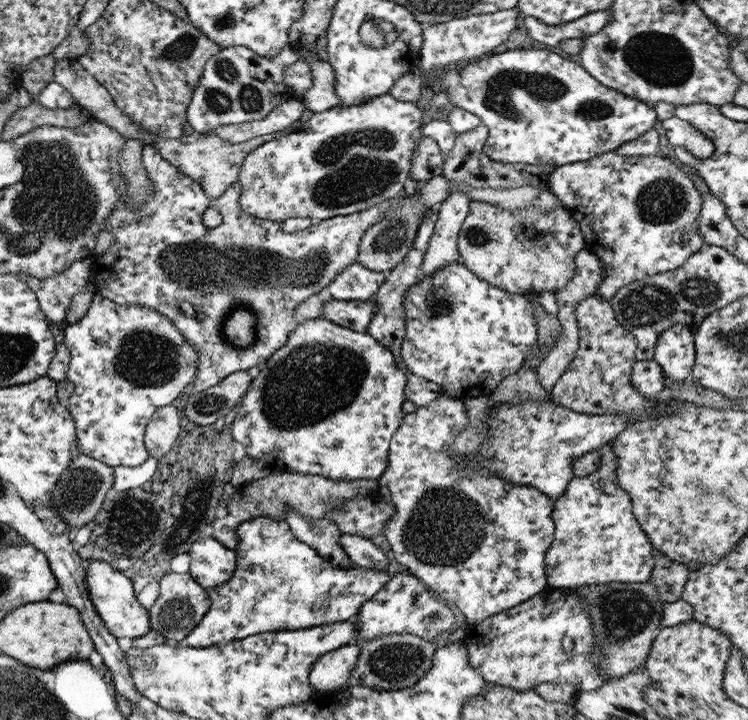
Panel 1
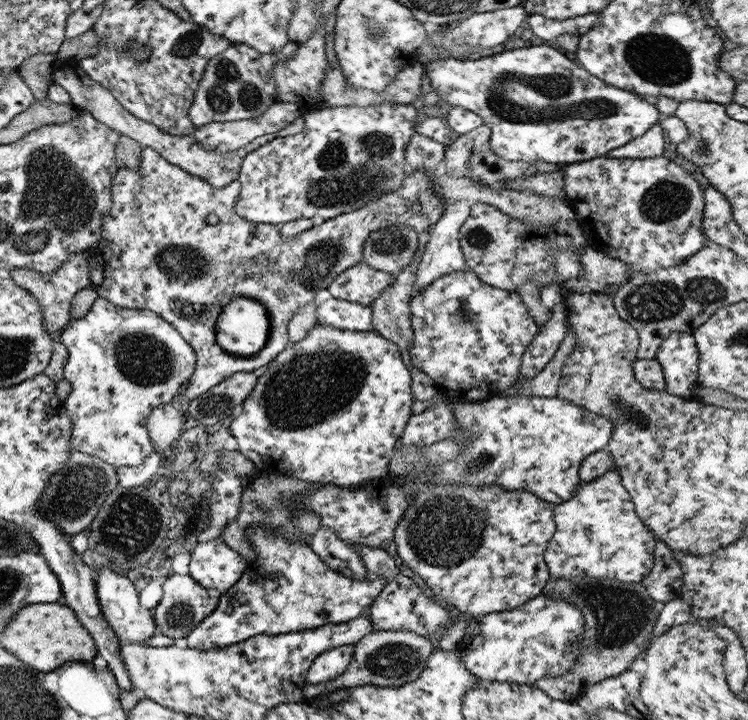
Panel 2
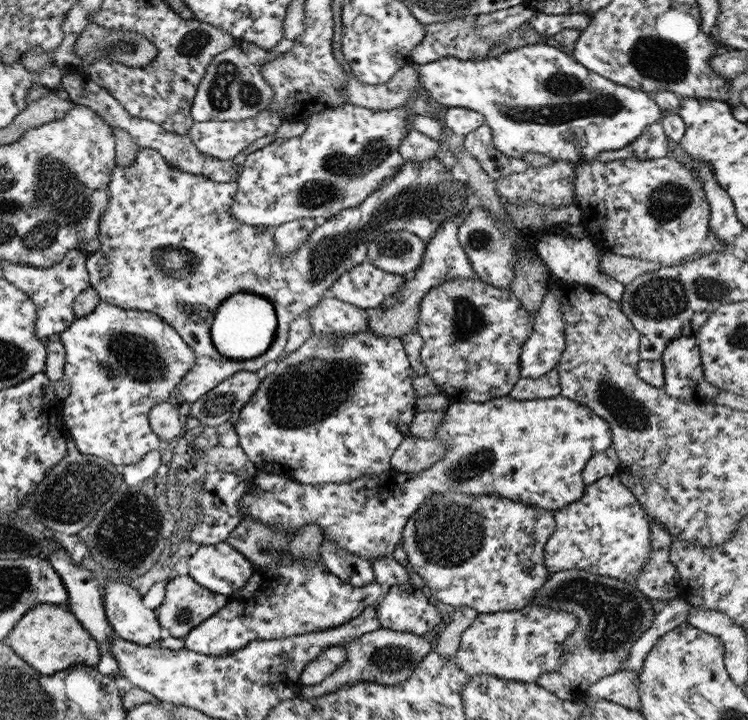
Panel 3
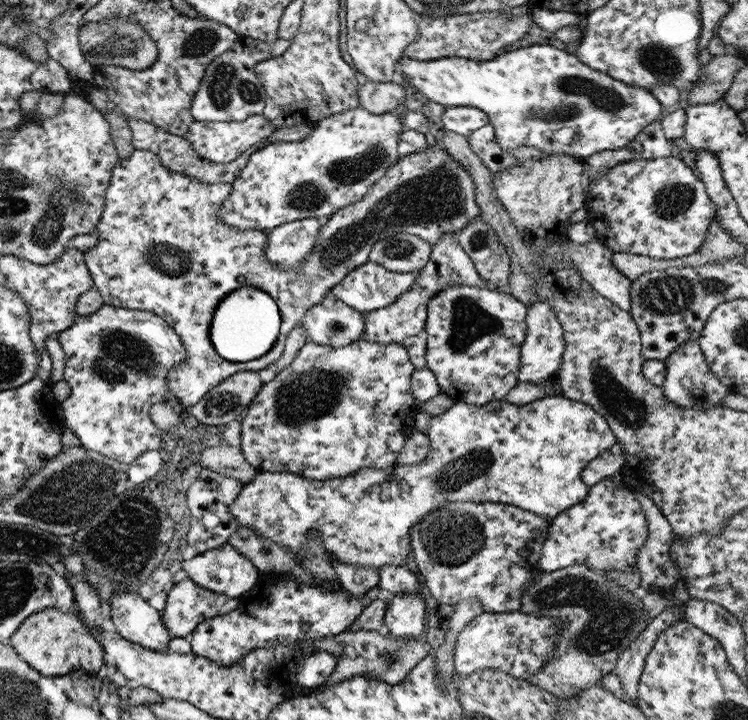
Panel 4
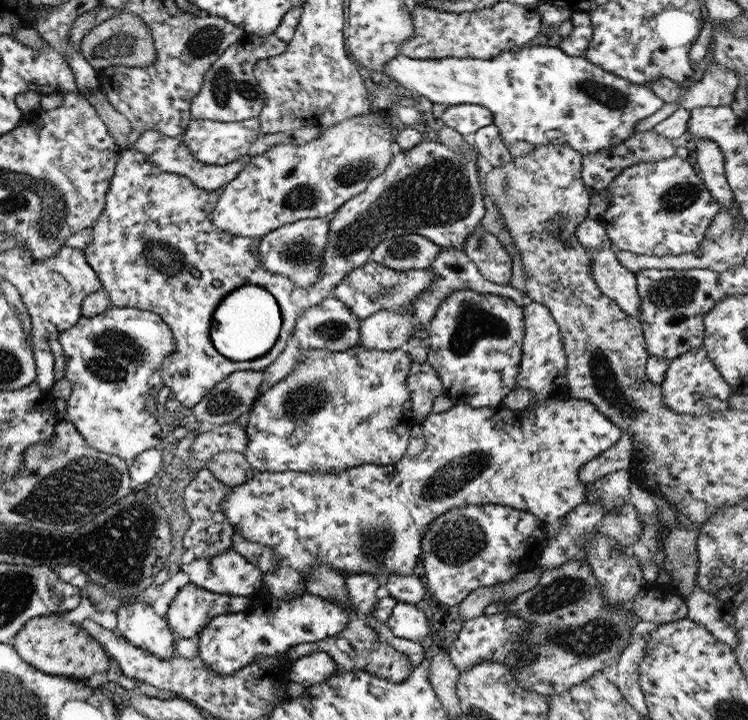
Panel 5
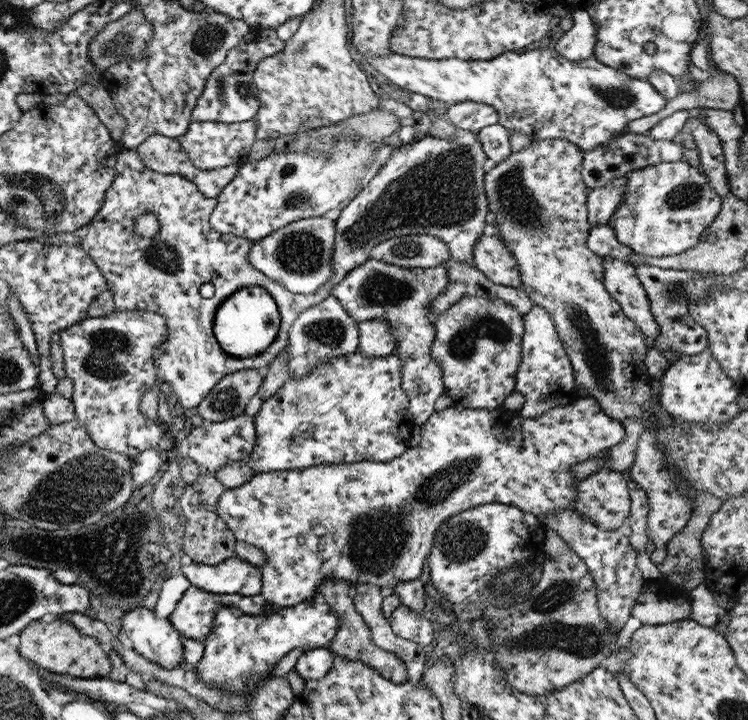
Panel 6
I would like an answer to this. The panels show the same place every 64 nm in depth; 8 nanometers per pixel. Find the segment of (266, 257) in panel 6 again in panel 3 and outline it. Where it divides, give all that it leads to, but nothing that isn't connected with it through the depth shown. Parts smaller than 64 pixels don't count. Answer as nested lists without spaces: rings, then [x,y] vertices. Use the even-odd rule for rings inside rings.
[[[301,218],[274,227],[272,234],[273,242],[275,242],[275,247],[273,247],[275,258],[293,254],[309,238],[315,226],[313,219]]]

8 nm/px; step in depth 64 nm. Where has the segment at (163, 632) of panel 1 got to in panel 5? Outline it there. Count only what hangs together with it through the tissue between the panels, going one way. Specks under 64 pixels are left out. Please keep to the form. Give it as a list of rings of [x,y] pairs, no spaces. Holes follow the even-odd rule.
[[[187,583],[177,591],[177,594],[171,600],[164,619],[167,627],[174,632],[177,638],[188,639],[198,636],[199,632],[202,632],[207,625],[207,622],[217,614],[246,612],[251,606],[253,606],[253,599],[249,599],[249,597],[215,594],[194,584]]]

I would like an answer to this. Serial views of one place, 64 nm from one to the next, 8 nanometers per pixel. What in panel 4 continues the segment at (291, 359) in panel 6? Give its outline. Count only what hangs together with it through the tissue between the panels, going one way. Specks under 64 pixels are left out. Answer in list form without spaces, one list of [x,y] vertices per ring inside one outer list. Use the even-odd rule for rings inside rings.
[[[330,295],[306,310],[300,320],[306,341],[331,348],[355,342],[363,332],[364,322],[363,314]]]

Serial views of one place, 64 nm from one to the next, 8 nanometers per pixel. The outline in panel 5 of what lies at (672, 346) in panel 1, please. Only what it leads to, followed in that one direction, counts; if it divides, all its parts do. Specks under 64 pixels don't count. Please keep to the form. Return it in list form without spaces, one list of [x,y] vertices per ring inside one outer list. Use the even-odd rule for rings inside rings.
[[[695,348],[687,350],[685,354],[679,354],[669,359],[667,370],[663,380],[659,384],[663,404],[677,412],[687,416],[705,416],[713,412],[725,412],[729,410],[729,396],[732,395],[731,387],[723,380],[715,365],[709,361],[705,349]]]

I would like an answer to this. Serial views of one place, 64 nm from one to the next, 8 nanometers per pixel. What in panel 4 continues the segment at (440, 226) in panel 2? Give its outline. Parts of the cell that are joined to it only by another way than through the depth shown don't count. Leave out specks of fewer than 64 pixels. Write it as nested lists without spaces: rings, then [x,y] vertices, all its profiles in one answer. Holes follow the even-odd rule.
[[[453,232],[443,234],[435,244],[431,245],[431,254],[429,254],[427,264],[417,271],[417,279],[416,284],[408,292],[401,294],[393,304],[372,310],[364,315],[365,322],[361,333],[363,340],[385,346],[391,342],[401,343],[418,333],[422,334],[423,326],[425,326],[427,300],[435,298],[446,287],[464,285],[488,290],[495,289],[479,277],[472,260],[459,246],[456,234]]]

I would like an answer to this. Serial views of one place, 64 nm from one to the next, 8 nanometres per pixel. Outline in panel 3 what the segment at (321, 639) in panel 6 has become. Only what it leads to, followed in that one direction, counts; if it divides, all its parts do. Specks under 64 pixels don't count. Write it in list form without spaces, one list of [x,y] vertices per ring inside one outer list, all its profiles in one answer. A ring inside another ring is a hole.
[[[286,552],[279,562],[252,565],[253,572],[245,586],[231,592],[227,604],[200,622],[183,638],[184,648],[209,656],[227,657],[255,640],[278,640],[333,629],[359,616],[381,594],[376,581],[365,586],[349,586],[324,568],[322,562],[299,560]]]

